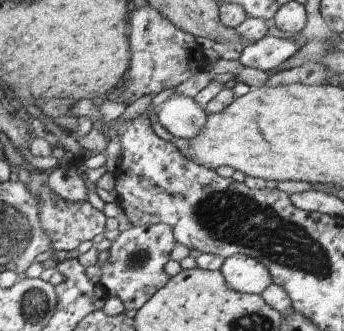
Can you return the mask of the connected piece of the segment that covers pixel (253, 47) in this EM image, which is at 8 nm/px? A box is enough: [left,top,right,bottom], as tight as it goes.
[239,33,306,73]

